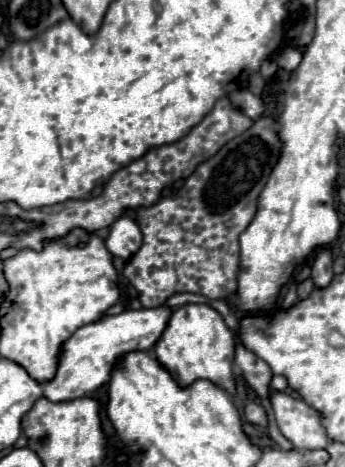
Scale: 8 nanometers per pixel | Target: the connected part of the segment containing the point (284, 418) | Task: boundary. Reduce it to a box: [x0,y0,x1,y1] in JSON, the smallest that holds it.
[271,393,329,451]

